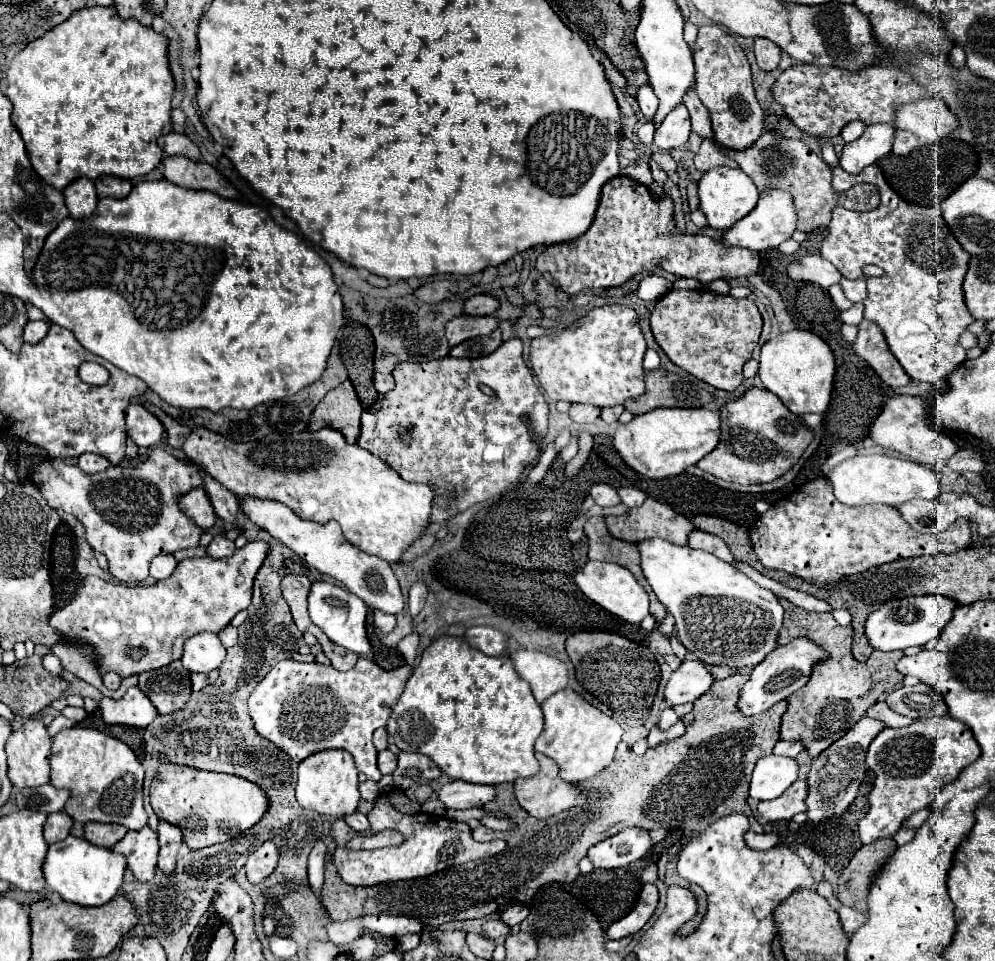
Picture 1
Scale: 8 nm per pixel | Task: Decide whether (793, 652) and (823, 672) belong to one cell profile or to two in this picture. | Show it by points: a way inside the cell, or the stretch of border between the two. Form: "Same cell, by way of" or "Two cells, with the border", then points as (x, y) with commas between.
Two cells, with the border (824, 649), (824, 651), (827, 651), (828, 658), (824, 659), (822, 662), (815, 664), (815, 667), (812, 669), (809, 681), (806, 684)

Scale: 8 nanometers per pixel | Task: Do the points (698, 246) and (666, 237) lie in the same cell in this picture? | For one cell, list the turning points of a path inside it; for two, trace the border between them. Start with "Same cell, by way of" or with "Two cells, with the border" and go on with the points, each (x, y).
Same cell, by way of (692, 245)

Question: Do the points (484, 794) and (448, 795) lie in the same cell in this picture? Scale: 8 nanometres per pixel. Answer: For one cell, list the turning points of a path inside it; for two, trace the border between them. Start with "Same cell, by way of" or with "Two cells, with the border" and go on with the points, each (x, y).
Same cell, by way of (466, 797)

